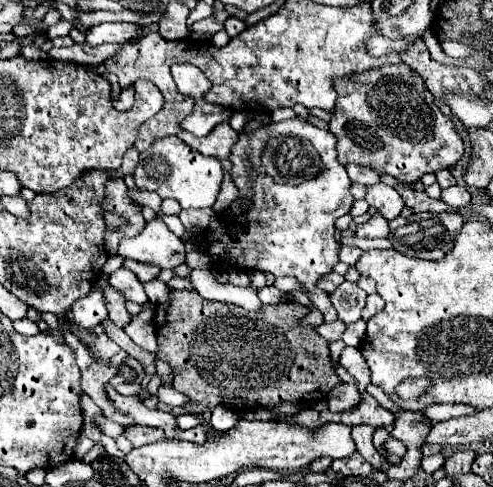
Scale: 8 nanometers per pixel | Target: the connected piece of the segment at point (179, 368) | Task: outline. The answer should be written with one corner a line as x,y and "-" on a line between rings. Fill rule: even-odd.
173,290
163,306
155,306
155,326
159,342
157,358
165,360
171,366
175,390
189,398
183,410
187,414
201,414
205,408
225,404
241,412
255,406
267,408
283,400
297,404
325,400
329,392
337,384
341,384
341,378
335,376
331,368
329,342
317,334
315,326
301,324
307,314
309,308
293,300
283,300
273,306
265,304
259,312
249,312
235,304
205,300
195,290
-
307,352
313,352
315,358
311,358

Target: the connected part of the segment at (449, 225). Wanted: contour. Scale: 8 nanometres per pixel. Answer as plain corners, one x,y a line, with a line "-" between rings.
423,212
423,214
411,214
407,218
399,216
389,222
389,240
393,248
405,256
423,258
423,260
441,260
451,248
455,236
461,232
463,216
457,212

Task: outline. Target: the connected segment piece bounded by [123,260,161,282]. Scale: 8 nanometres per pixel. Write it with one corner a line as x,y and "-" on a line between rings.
125,260
123,262
141,282
149,282
149,280
155,280
161,272
161,268
155,268
155,264
139,264
137,260

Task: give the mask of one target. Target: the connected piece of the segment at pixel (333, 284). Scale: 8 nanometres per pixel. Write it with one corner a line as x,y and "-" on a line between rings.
331,272
331,274
327,274
327,276
321,276
319,278
319,284
317,284
317,288
319,290
323,290
323,292
327,292
327,294
331,294
341,282
343,282
345,278
341,276
341,274
337,274
337,272

